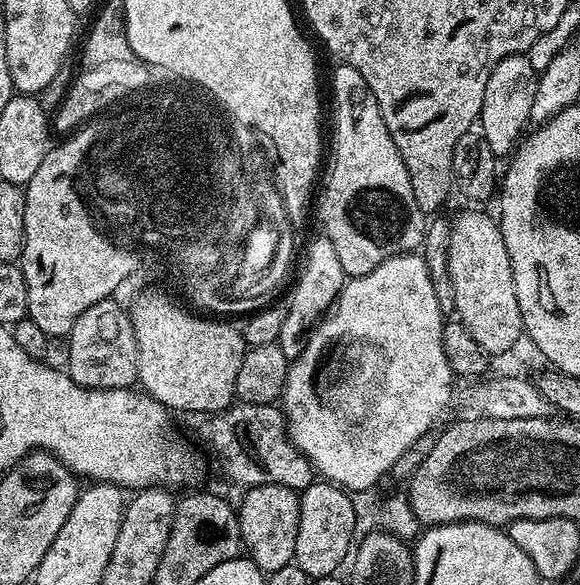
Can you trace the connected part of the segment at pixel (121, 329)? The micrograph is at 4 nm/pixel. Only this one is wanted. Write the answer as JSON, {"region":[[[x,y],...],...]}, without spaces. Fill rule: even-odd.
{"region":[[[114,298],[97,301],[97,305],[89,305],[81,317],[73,325],[70,335],[66,336],[67,364],[65,370],[77,385],[88,389],[121,389],[136,386],[139,370],[137,369],[137,337],[133,333],[131,318],[126,310],[123,311],[115,304]]]}

